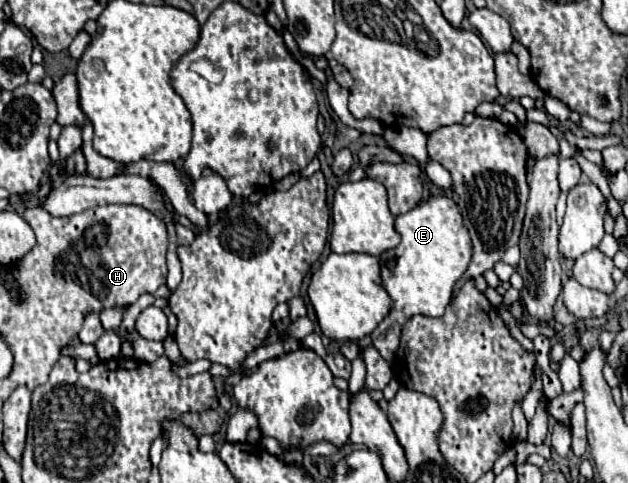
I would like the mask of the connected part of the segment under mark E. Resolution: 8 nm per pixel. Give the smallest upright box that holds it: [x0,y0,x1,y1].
[371,196,471,360]

